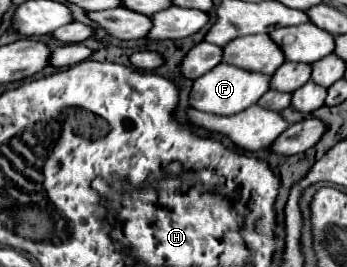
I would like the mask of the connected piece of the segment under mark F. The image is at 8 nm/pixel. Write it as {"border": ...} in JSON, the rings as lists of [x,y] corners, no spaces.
{"border":[[[219,63],[203,77],[195,79],[191,91],[191,105],[199,111],[207,111],[215,115],[235,115],[237,111],[245,111],[247,107],[255,105],[269,89],[271,89],[271,75],[247,71],[229,63]]]}

